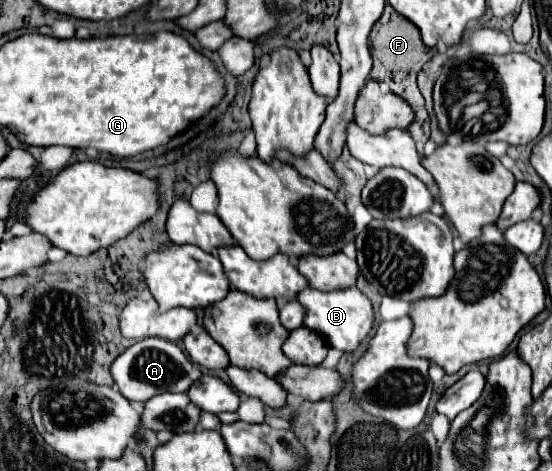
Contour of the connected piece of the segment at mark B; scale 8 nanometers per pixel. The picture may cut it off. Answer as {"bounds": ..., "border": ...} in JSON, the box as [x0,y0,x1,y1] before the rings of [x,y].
{"bounds":[298,286,374,352],"border":[[[308,286],[302,294],[298,294],[298,302],[306,306],[304,326],[322,334],[328,340],[328,344],[336,350],[354,352],[372,330],[374,324],[372,304],[356,286],[346,290],[336,290],[336,292],[318,292],[316,288]]]}

